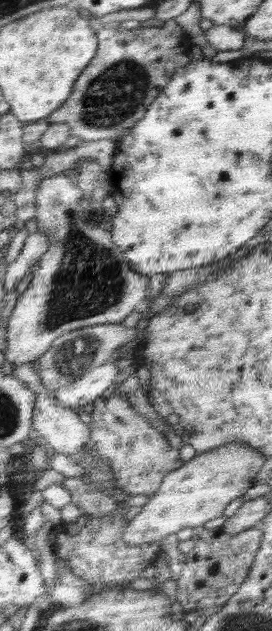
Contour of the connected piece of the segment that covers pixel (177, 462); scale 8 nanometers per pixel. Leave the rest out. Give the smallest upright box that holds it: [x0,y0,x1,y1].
[85,385,183,495]

